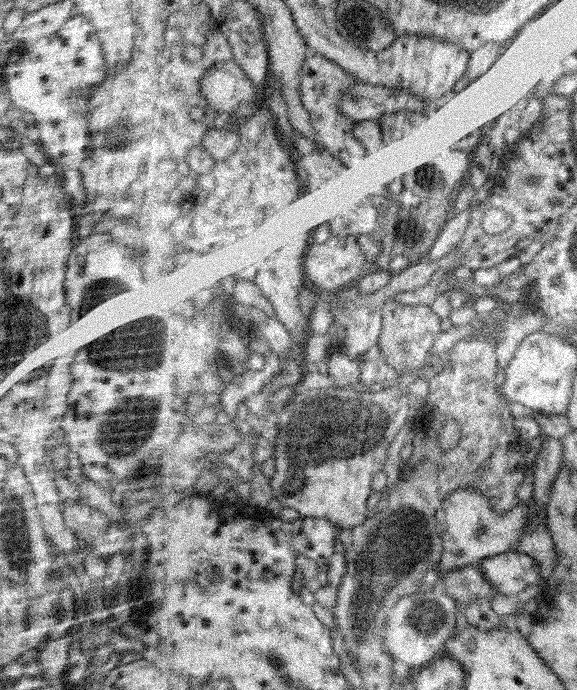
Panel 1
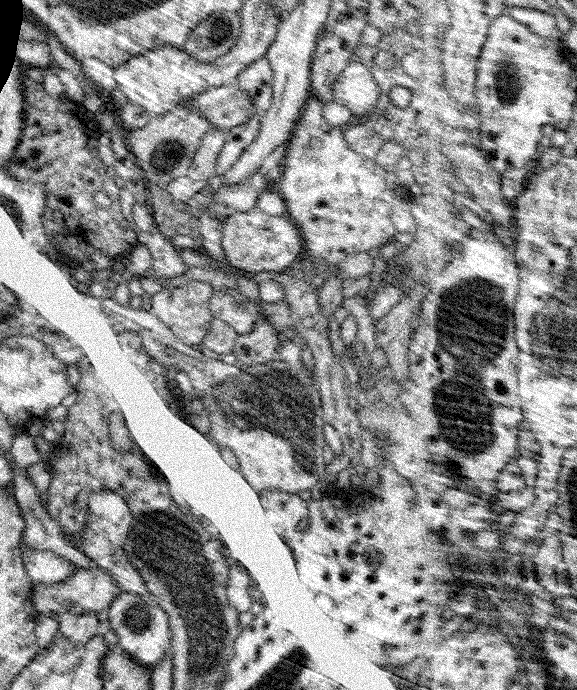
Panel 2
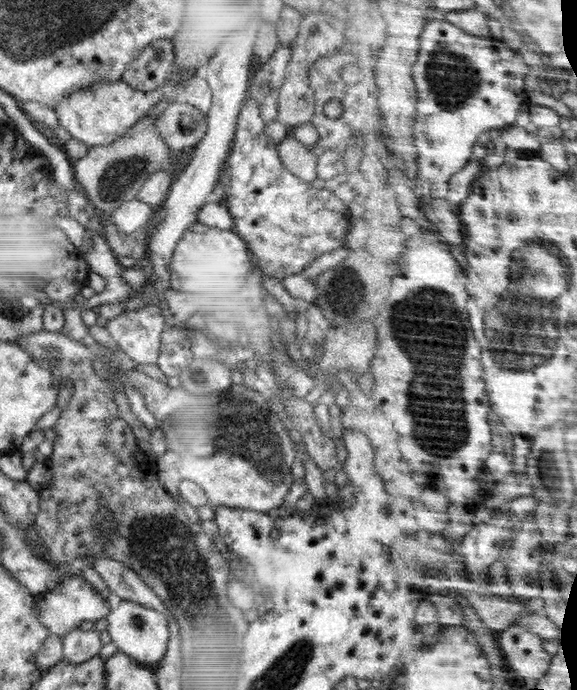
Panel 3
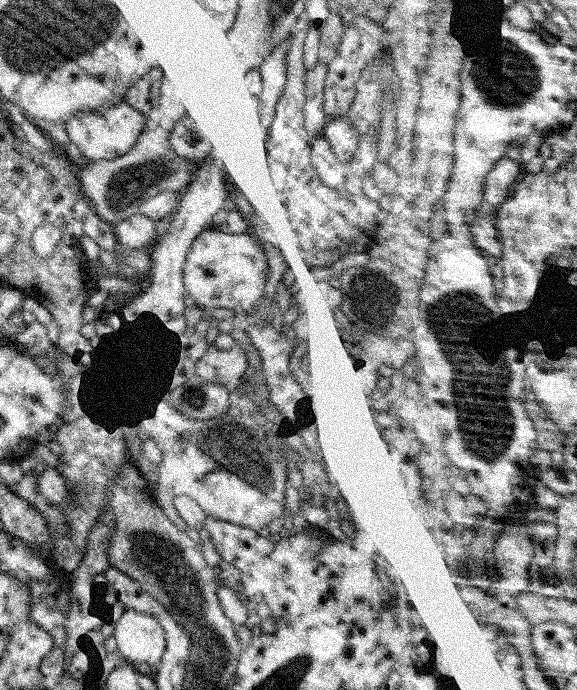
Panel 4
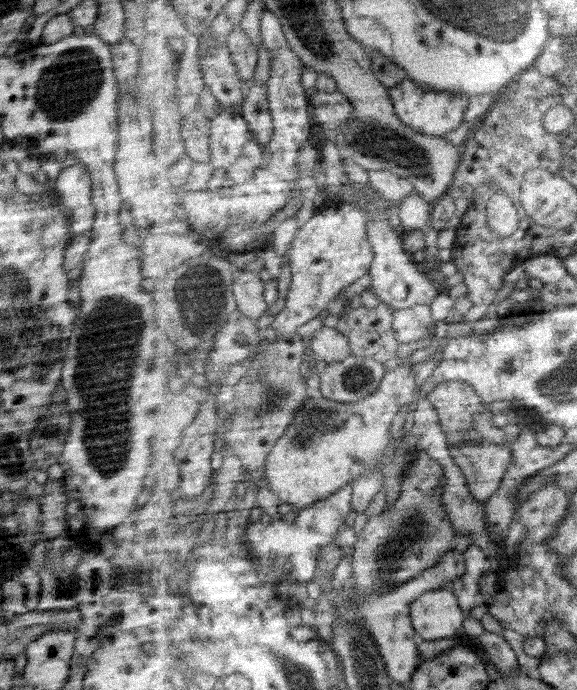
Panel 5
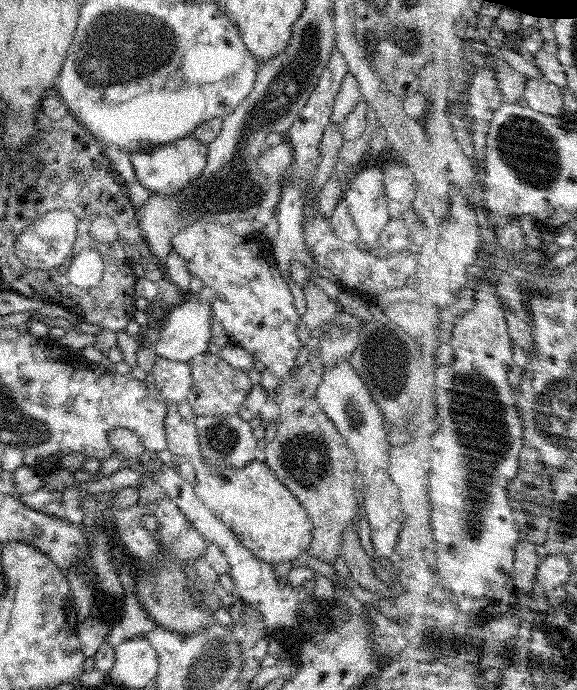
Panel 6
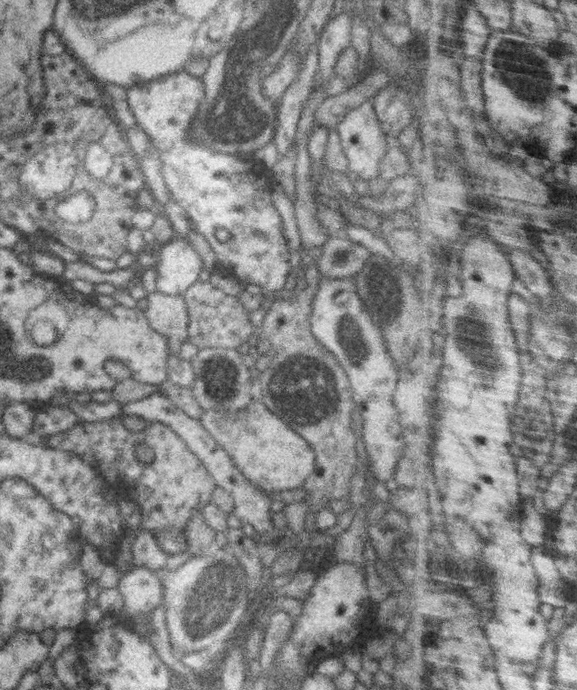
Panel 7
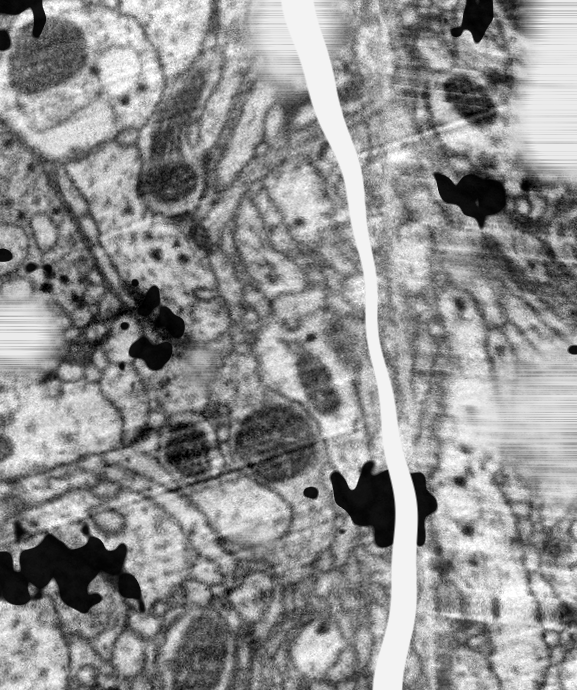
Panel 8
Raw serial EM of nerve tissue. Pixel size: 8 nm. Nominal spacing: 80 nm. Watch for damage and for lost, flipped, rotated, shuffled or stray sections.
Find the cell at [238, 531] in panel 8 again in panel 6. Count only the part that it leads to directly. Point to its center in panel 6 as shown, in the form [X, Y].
[266, 519]

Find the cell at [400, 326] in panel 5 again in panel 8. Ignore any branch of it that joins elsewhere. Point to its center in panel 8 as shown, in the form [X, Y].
[121, 386]

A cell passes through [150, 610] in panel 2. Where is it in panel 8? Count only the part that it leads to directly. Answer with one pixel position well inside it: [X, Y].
[129, 659]

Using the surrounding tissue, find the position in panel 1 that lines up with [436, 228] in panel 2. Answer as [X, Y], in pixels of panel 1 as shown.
[155, 234]

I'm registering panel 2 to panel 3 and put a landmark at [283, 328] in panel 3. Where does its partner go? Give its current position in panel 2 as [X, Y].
[334, 308]

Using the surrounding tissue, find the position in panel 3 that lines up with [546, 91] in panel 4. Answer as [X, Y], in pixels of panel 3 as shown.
[497, 93]

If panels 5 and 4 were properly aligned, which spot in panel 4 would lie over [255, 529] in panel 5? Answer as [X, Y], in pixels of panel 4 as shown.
[301, 548]

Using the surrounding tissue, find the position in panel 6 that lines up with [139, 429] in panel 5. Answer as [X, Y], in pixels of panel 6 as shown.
[442, 494]

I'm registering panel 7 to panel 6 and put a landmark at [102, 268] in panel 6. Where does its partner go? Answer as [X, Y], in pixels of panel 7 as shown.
[99, 202]

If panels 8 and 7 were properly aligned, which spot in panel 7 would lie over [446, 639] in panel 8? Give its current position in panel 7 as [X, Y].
[437, 602]

